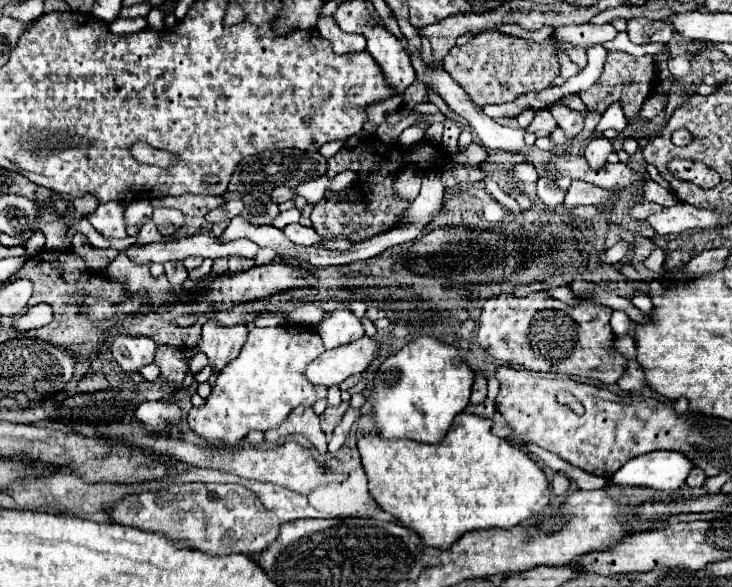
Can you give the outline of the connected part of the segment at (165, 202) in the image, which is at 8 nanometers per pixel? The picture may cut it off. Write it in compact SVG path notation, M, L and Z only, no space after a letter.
M184 193L180 197L160 197L152 201L154 207L172 207L182 211L186 217L184 229L188 235L194 235L202 227L204 215L210 209L220 207L222 203L224 203L222 195L192 195L192 193Z

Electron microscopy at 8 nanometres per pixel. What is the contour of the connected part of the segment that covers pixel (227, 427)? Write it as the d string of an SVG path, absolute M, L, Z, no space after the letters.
M280 325L274 329L260 329L254 327L248 335L248 341L244 343L240 355L230 361L216 377L216 383L212 387L212 393L208 395L206 403L202 407L192 407L188 413L188 425L206 441L216 447L236 447L242 443L242 439L250 431L266 431L272 427L278 427L286 415L298 407L312 407L318 399L326 397L326 387L316 387L304 379L304 367L316 359L324 351L324 345L320 343L318 333L302 329L298 325Z

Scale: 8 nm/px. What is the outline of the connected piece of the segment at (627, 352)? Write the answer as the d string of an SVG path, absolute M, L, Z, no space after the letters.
M630 335L618 337L618 339L614 341L614 347L616 347L616 349L618 349L626 359L636 361L636 343L634 343L634 339L632 339Z

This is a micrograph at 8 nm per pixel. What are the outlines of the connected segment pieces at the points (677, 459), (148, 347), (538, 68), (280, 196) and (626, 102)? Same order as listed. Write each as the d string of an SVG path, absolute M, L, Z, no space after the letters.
M652 451L648 455L628 459L610 477L610 483L650 487L670 495L684 483L692 467L694 465L688 463L688 459L684 459L684 455L680 455L678 451Z
M118 333L110 343L110 353L114 361L126 373L136 373L142 365L152 363L154 351L156 351L156 343L142 335Z
M498 29L478 33L462 47L454 45L444 57L442 67L456 83L460 83L460 87L476 105L500 105L516 101L520 95L540 93L552 87L554 77L560 74L556 47L550 43L550 39L536 43L516 35L500 33Z
M278 187L278 189L274 189L270 195L272 195L272 199L274 199L276 203L284 203L284 201L296 199L298 193L296 193L292 187Z
M610 51L608 59L606 59L606 65L604 65L602 77L588 91L582 91L580 99L584 101L586 109L592 111L592 113L604 113L612 103L620 101L622 103L622 111L626 115L626 121L634 123L638 119L642 103L654 91L654 87L656 87L654 57L650 57L650 55L632 57L632 55L626 55L626 53Z

